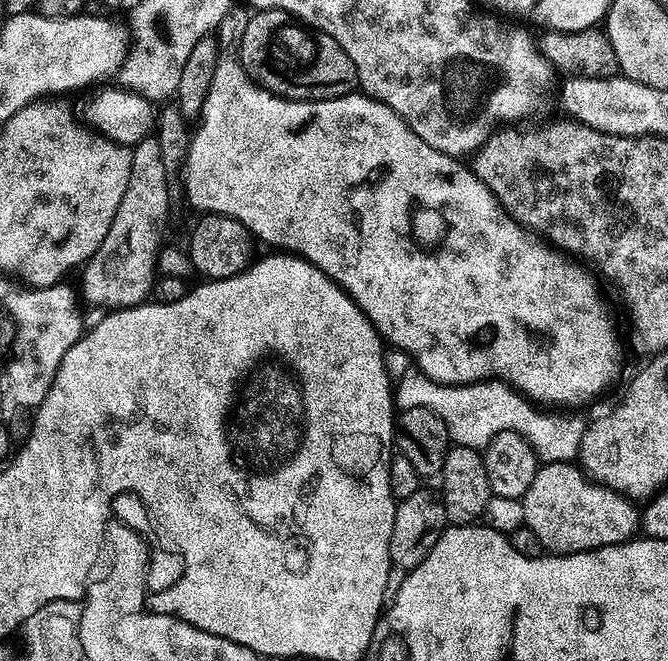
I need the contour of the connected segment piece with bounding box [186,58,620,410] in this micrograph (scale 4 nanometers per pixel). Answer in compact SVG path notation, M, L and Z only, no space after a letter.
M217 59L216 69L212 75L210 82L210 90L208 97L204 103L204 111L199 123L200 129L191 133L191 144L188 152L188 198L196 208L204 208L205 213L215 214L218 216L232 216L236 220L247 226L248 231L252 233L257 241L265 240L268 244L277 244L277 249L287 250L289 253L300 256L304 260L309 260L315 268L325 272L335 284L340 285L348 297L353 300L366 314L366 318L370 318L370 322L376 327L376 331L393 349L406 352L412 357L415 367L430 377L434 382L439 384L476 384L480 380L501 380L503 384L509 384L516 391L527 396L529 400L540 406L555 406L560 410L580 410L583 404L588 404L591 400L596 400L616 379L620 376L620 336L616 333L616 324L612 321L612 312L608 309L608 304L604 301L604 296L600 293L600 288L596 285L596 280L579 264L579 259L571 260L568 256L563 256L559 247L553 246L543 235L537 234L535 231L529 230L519 220L511 215L500 204L493 192L485 184L478 179L476 173L472 171L467 163L461 162L457 157L448 156L444 152L434 150L434 146L430 146L426 142L422 142L422 138L418 138L418 134L414 134L414 130L406 123L400 115L394 110L390 110L390 106L386 106L377 100L371 100L370 97L363 94L353 94L351 96L339 96L338 98L330 98L329 100L287 100L285 96L275 96L274 93L268 91L267 88L260 87L251 76L245 72L241 66L239 59L224 60Z

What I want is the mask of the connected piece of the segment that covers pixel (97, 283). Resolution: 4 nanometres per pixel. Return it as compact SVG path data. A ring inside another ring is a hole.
M156 138L135 145L131 154L130 182L126 186L126 194L122 194L122 206L118 206L118 214L114 214L114 222L110 222L106 238L102 238L98 250L82 268L84 277L80 280L79 291L83 303L85 300L96 308L104 308L100 310L134 308L145 303L153 295L158 279L157 260L165 243L164 227L168 224L170 169L164 164Z

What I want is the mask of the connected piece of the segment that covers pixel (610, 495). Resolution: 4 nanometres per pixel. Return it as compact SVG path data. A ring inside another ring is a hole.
M569 462L566 464L540 464L537 472L534 474L534 480L531 482L529 489L526 490L524 496L524 527L534 530L534 534L538 534L538 538L542 542L542 546L549 553L559 554L562 556L569 556L575 552L589 552L595 548L605 548L611 544L622 544L625 540L633 539L634 533L640 526L640 512L637 505L628 497L618 494L609 488L603 488L601 484L590 482L588 477L584 475L583 471L575 463Z

